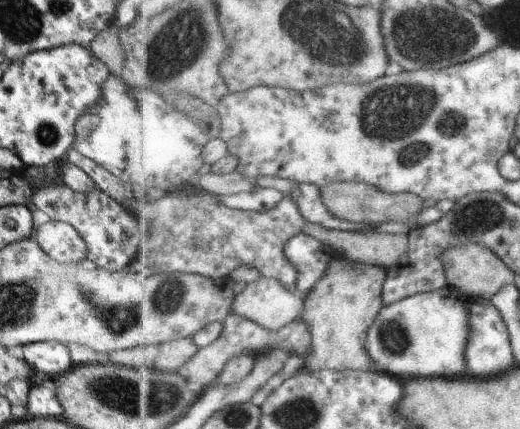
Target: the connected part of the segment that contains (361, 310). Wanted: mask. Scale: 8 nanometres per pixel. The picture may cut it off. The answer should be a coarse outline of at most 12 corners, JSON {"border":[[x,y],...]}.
{"border":[[340,253],[308,290],[310,370],[374,370],[388,270]]}

